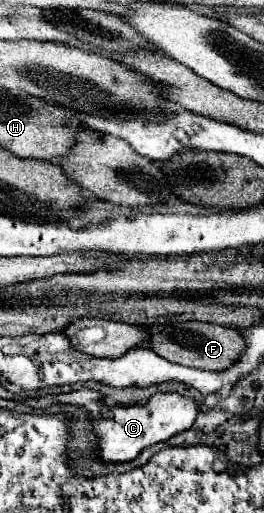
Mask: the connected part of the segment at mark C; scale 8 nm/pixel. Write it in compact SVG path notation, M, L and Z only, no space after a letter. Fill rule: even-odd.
M78 390L70 394L58 394L58 396L44 396L44 398L28 398L28 406L36 410L44 410L52 404L74 404L78 408L84 408L92 422L96 422L96 436L98 436L98 450L96 458L104 464L118 464L118 462L130 462L134 460L146 446L152 446L156 442L166 442L168 438L188 430L196 420L196 402L192 398L180 396L180 394L154 394L148 404L134 404L134 406L116 406L110 410L104 410L100 402L100 394L94 390Z

